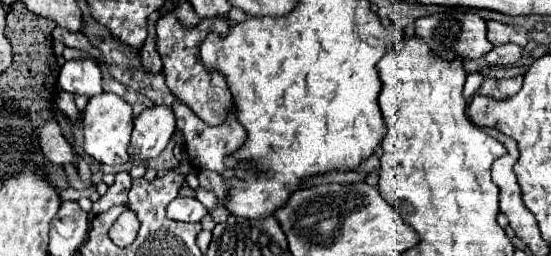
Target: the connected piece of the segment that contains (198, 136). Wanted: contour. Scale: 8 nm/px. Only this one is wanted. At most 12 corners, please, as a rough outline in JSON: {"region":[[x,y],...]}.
{"region":[[175,102],[177,128],[197,170],[225,172],[225,158],[245,142],[233,118],[205,126]]}

